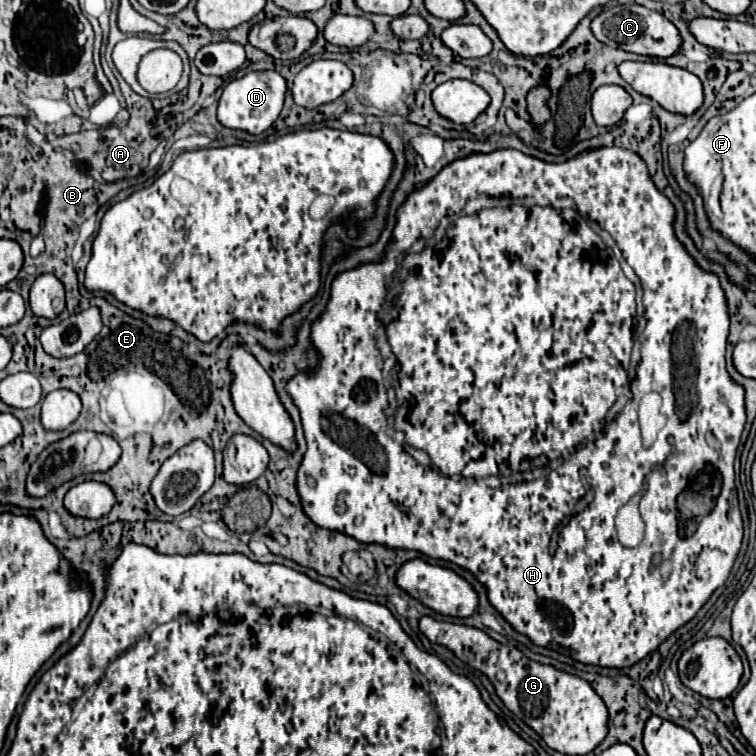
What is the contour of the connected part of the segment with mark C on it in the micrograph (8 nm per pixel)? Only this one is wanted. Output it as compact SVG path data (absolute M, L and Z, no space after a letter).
M624 4L624 6L606 8L592 22L592 32L600 42L604 42L612 48L620 48L626 52L652 56L652 58L674 56L682 46L682 36L678 32L678 28L666 16L662 16L660 12L648 10L644 6L638 6L638 4Z

